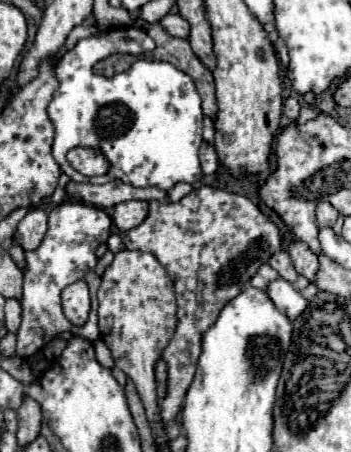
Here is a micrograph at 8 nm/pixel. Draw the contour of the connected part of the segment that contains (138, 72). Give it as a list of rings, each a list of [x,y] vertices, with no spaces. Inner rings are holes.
[[[129,26],[119,30],[101,30],[99,36],[95,34],[91,38],[81,40],[71,52],[67,52],[61,58],[57,66],[59,88],[49,104],[49,118],[55,126],[53,158],[73,182],[105,184],[117,178],[137,188],[157,186],[161,190],[171,190],[177,182],[193,184],[195,180],[201,178],[201,164],[199,164],[199,146],[203,142],[201,96],[191,76],[187,76],[169,62],[151,60],[149,58],[151,50],[155,50],[155,42],[149,38],[149,34],[145,30],[137,30]],[[99,54],[109,54],[109,56],[99,60]],[[75,146],[93,148],[99,154],[103,154],[105,160],[111,164],[109,172],[93,178],[75,172],[65,158],[65,154]]]

